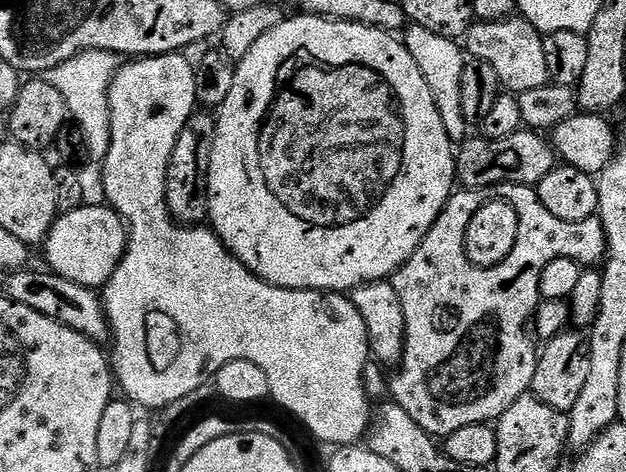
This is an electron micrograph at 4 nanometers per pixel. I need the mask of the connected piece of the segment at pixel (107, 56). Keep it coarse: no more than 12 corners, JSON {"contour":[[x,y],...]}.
{"contour":[[85,49],[46,74],[80,126],[86,157],[110,151],[117,54]]}

